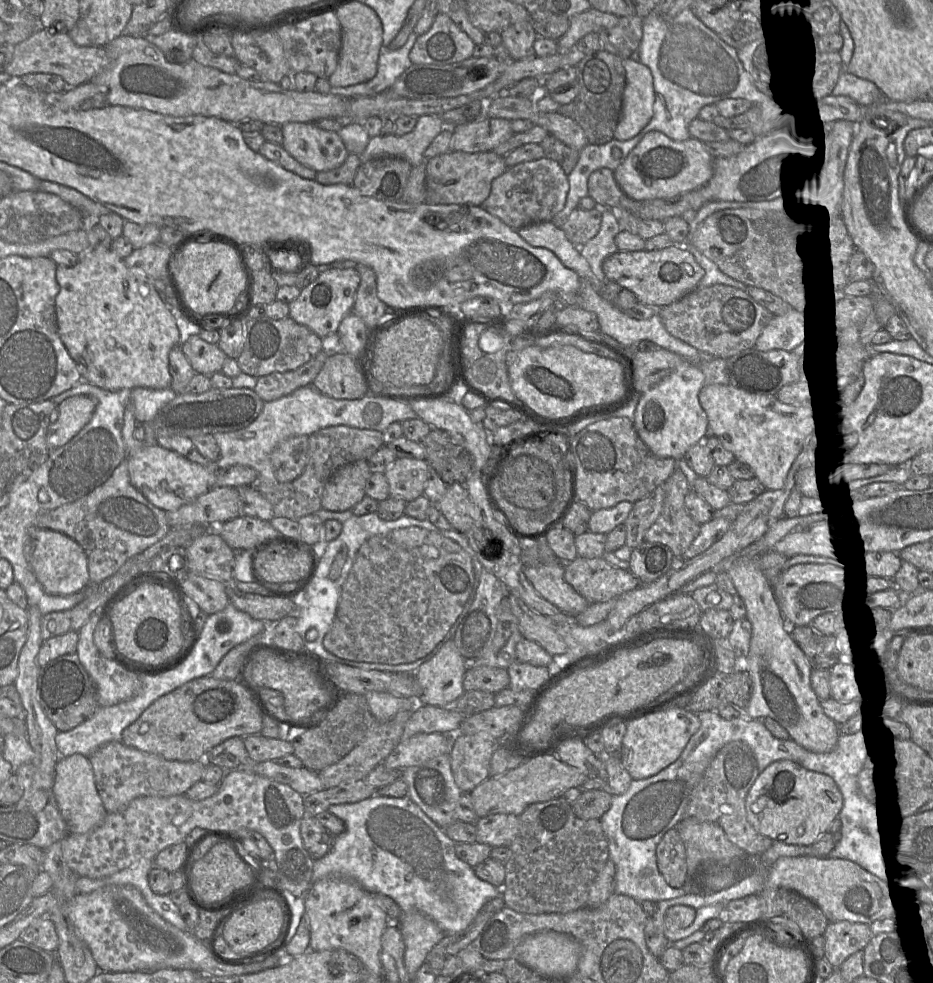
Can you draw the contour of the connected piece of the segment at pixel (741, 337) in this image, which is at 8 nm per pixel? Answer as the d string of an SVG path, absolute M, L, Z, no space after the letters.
M723 284L697 287L678 301L659 308L656 314L672 336L707 356L723 359L755 348L758 337L774 317L745 291Z

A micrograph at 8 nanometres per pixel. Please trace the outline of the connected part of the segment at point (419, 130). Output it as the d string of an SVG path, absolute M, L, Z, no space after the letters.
M440 115L420 116L415 128L403 136L390 134L371 137L359 156L361 163L377 156L400 157L412 167L426 163L425 150L445 127Z

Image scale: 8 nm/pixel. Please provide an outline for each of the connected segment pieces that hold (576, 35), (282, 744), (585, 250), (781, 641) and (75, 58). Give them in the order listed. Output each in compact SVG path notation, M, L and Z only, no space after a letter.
M593 7L570 18L567 32L557 40L559 50L569 50L588 33L599 33L617 24L619 17Z
M260 734L242 737L245 748L253 762L274 761L286 755L293 754L291 742L267 738Z
M603 209L599 232L582 247L579 247L581 255L587 260L592 273L600 282L607 281L602 264L608 256L618 251L615 237L620 231L619 213L616 210Z
M738 558L727 573L731 577L737 595L746 606L746 618L752 625L750 651L744 667L750 674L753 691L744 710L744 717L758 720L770 717L784 727L798 745L814 753L832 751L840 735L839 725L829 718L811 686L812 666L801 648L790 635L787 624L770 581L761 570L758 559Z
M40 28L26 40L13 47L12 59L4 72L14 78L21 78L21 76L29 73L56 74L63 78L67 87L76 87L89 82L94 76L103 70L106 65L107 55L104 47L79 46L73 42L67 32L55 32Z

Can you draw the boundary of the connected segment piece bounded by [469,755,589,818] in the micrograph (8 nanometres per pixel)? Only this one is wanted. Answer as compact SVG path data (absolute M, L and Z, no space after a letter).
M544 755L524 761L501 776L489 777L469 794L478 818L500 813L520 816L529 805L558 799L568 789L577 788L588 779L587 775L566 765L556 755Z

